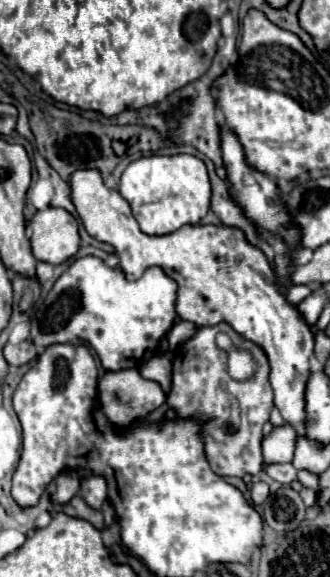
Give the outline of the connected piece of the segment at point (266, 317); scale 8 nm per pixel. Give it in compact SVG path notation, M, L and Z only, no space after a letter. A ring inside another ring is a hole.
M94 169L76 171L72 175L72 201L76 205L76 211L86 227L86 231L104 243L110 243L118 253L118 269L132 281L140 277L140 269L148 269L152 265L158 265L164 269L168 277L172 277L178 283L178 297L176 297L176 313L184 321L192 321L198 327L216 325L220 321L226 321L238 335L244 339L260 345L264 353L268 353L268 363L272 365L270 385L274 391L274 405L278 407L282 419L292 425L298 433L306 431L306 401L304 401L304 389L306 381L310 377L310 357L314 353L314 335L308 327L308 323L302 321L296 307L290 305L284 295L278 291L278 285L274 283L274 273L270 263L266 261L264 253L256 247L252 247L244 233L240 229L232 227L216 227L216 225L184 225L182 229L150 237L140 231L128 203L120 197L120 193L112 193L106 189L102 175Z

